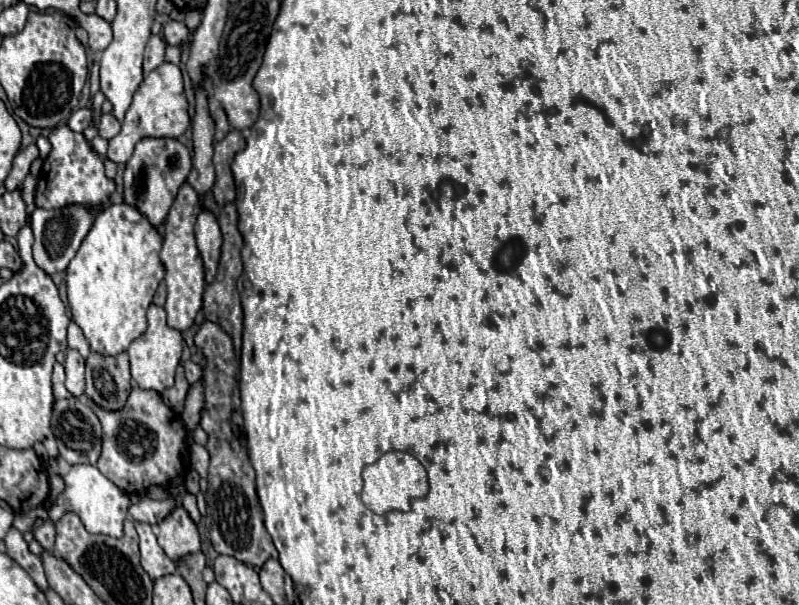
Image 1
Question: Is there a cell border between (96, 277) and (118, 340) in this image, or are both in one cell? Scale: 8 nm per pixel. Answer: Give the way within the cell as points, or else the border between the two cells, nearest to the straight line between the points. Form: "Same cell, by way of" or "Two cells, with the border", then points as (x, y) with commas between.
Same cell, by way of (111, 309)

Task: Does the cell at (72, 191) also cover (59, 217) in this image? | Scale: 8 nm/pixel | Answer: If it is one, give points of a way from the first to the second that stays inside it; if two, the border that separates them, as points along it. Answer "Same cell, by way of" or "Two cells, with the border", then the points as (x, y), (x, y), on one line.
Two cells, with the border (37, 207), (54, 209), (63, 208), (65, 205), (68, 204), (100, 205), (105, 204), (109, 200), (112, 200)

